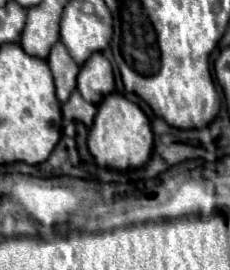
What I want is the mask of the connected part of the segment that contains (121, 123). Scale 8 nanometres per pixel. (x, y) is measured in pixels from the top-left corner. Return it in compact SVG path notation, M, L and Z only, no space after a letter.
M110 94L98 106L98 114L94 118L94 126L88 136L88 148L96 158L98 166L110 170L126 170L126 168L140 168L148 162L152 154L152 128L146 114L130 100L120 94Z

